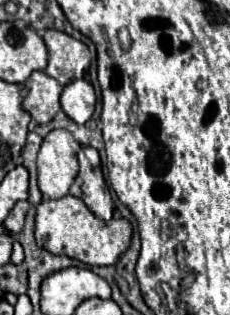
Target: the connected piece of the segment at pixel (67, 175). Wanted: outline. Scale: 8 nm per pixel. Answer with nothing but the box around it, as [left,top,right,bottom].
[37,130,79,198]

